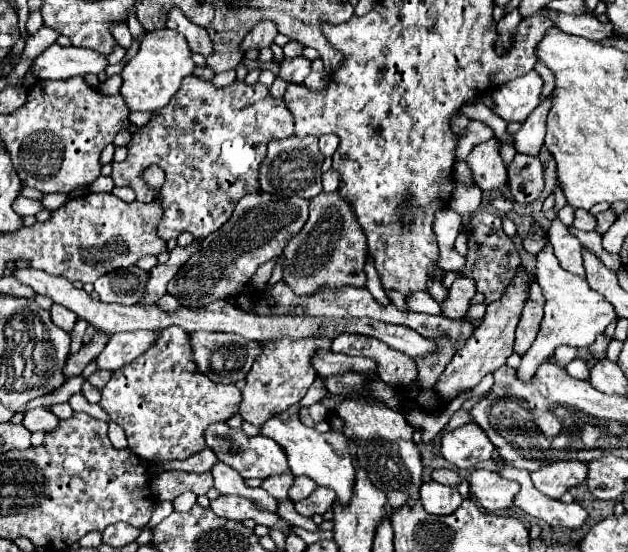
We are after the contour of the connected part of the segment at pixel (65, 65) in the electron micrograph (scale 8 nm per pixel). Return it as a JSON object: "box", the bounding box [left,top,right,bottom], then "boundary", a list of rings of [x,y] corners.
{"box":[31,43,107,79],"boundary":[[[53,43],[45,49],[35,63],[31,65],[31,73],[35,79],[69,79],[75,75],[95,73],[99,75],[107,67],[107,55],[97,53],[93,49],[79,49],[79,47],[61,47]]]}

